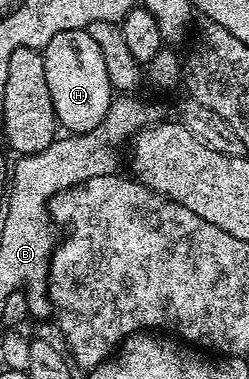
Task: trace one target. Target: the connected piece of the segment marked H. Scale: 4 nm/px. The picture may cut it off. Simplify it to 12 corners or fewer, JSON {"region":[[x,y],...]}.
{"region":[[89,29],[62,30],[42,54],[57,125],[106,119],[104,56]]}

